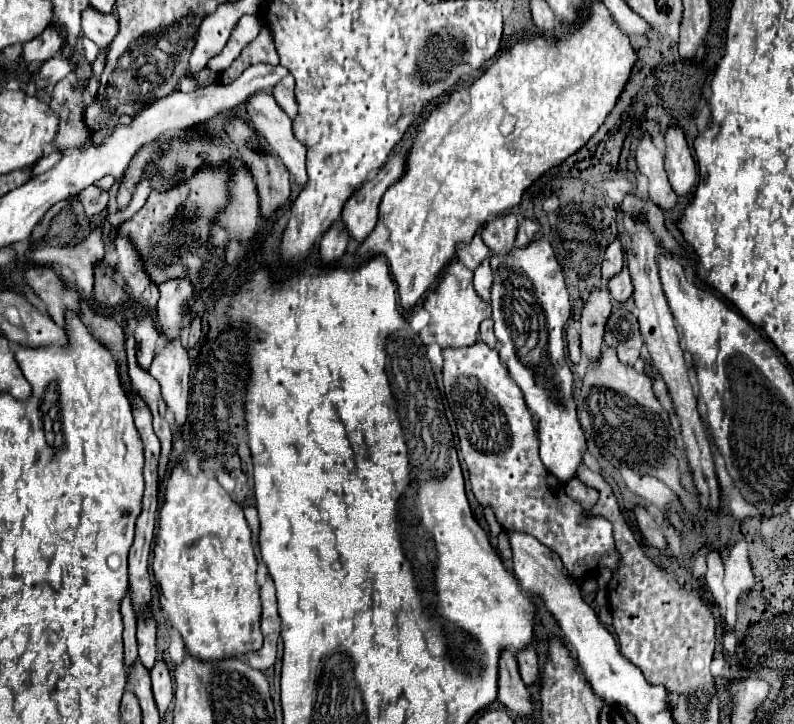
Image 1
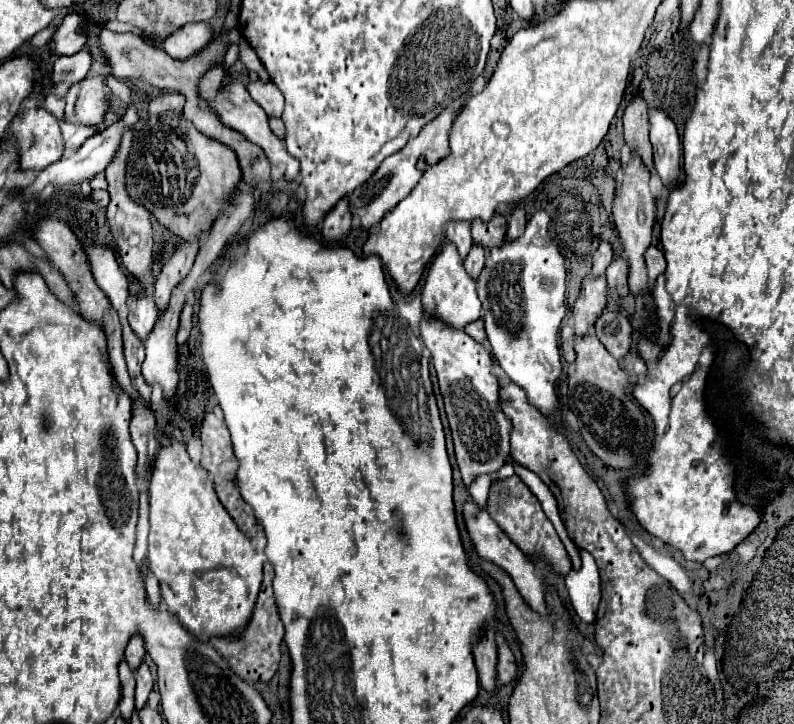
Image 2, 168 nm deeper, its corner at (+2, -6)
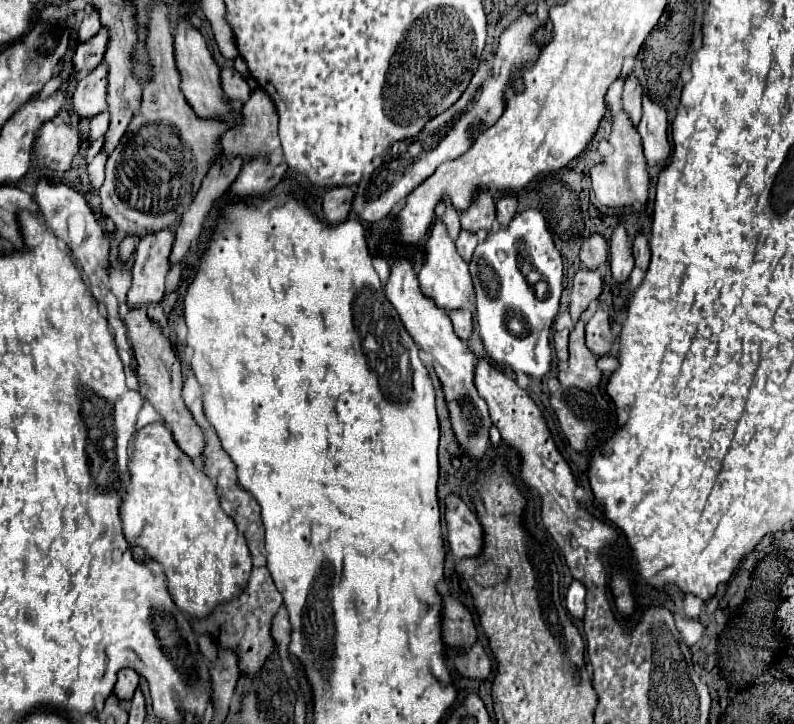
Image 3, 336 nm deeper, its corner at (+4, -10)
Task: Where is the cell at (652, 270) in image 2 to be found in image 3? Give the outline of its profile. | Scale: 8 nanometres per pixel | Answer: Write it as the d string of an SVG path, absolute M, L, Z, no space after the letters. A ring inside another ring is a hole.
M638 234L636 240L634 240L634 258L636 258L636 266L640 266L642 270L648 268L648 264L650 264L650 250L648 250L648 240L642 234Z

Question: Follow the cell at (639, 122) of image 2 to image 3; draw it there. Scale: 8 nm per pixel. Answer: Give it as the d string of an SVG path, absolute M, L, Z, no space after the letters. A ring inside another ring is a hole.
M626 76L622 102L624 102L624 112L628 114L628 118L632 120L634 128L636 128L640 118L642 118L642 86L640 86L638 78Z

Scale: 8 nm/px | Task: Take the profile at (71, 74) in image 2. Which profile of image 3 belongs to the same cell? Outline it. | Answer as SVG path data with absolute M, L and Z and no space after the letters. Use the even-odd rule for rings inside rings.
M104 28L94 38L90 38L88 42L78 44L76 52L74 52L74 58L72 58L74 72L90 72L90 70L94 70L104 58L106 44L108 44L108 32Z

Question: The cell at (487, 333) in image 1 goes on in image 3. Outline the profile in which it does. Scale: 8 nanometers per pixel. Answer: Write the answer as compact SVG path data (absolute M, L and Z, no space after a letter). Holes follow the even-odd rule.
M468 308L454 310L454 312L450 312L450 318L452 318L452 324L454 324L454 332L456 332L462 340L468 340L468 338L472 336L472 328L474 328L470 310L468 310Z

